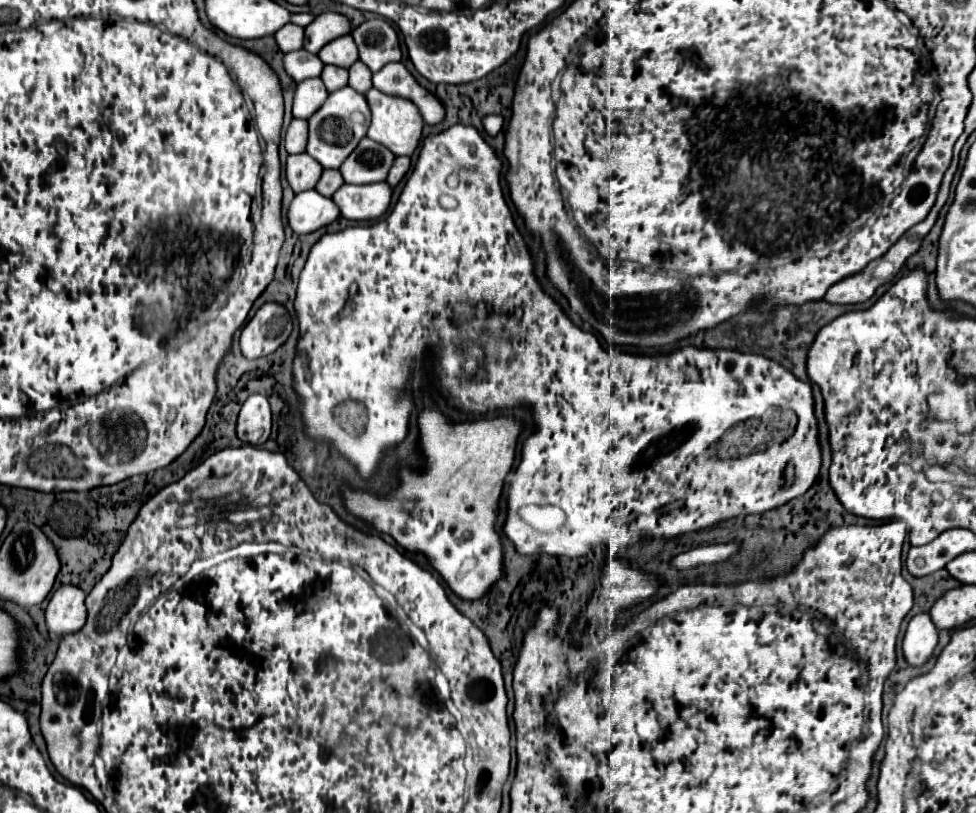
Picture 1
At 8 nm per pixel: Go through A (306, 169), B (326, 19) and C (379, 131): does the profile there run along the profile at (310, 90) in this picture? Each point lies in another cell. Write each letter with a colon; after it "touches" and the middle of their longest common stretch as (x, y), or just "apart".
A: apart
B: apart
C: apart

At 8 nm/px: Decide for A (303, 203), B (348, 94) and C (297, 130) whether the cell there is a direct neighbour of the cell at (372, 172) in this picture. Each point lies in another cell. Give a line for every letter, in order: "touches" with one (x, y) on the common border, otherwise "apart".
A: apart
B: touches (351, 151)
C: apart

